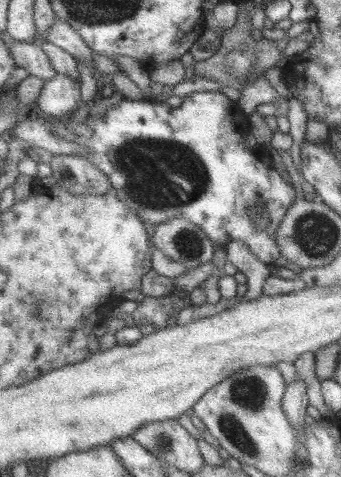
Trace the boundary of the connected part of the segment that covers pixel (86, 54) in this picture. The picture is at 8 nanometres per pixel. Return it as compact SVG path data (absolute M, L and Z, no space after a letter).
M57 18L45 38L72 53L76 60L83 62L84 65L94 68L92 56L94 56L95 50L84 40L80 32L64 19Z

